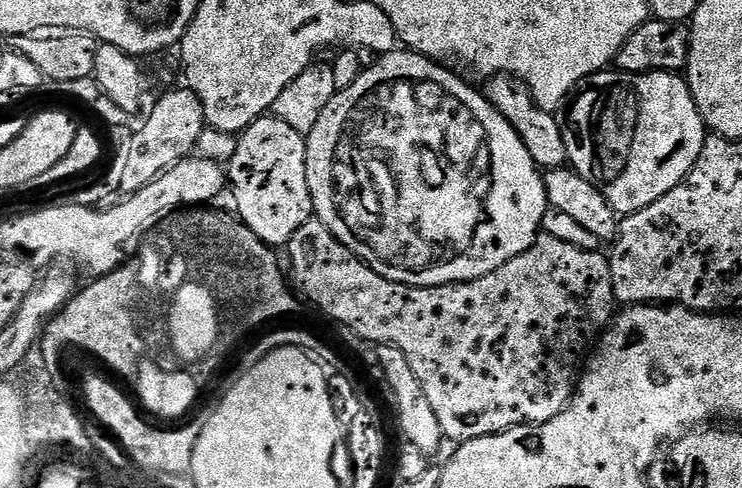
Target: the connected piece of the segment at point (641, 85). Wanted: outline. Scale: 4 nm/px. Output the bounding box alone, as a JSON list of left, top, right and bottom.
[562,70,706,214]

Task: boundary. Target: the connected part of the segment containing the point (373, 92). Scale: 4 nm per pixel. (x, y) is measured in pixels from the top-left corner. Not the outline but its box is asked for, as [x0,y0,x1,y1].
[306,50,550,288]

